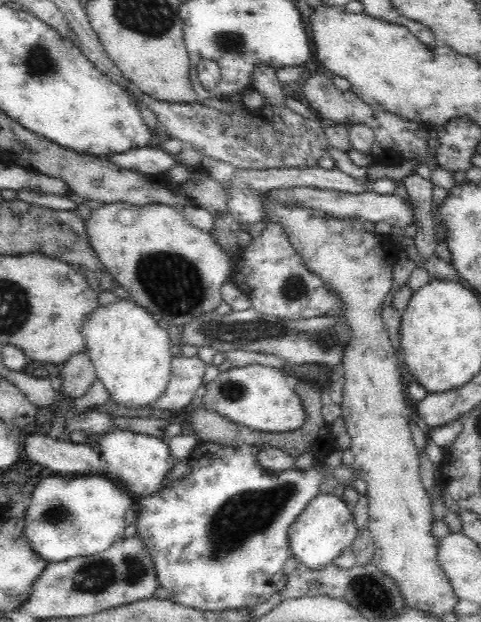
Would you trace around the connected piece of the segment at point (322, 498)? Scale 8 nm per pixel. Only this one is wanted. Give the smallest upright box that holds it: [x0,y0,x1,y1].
[289,492,356,569]

